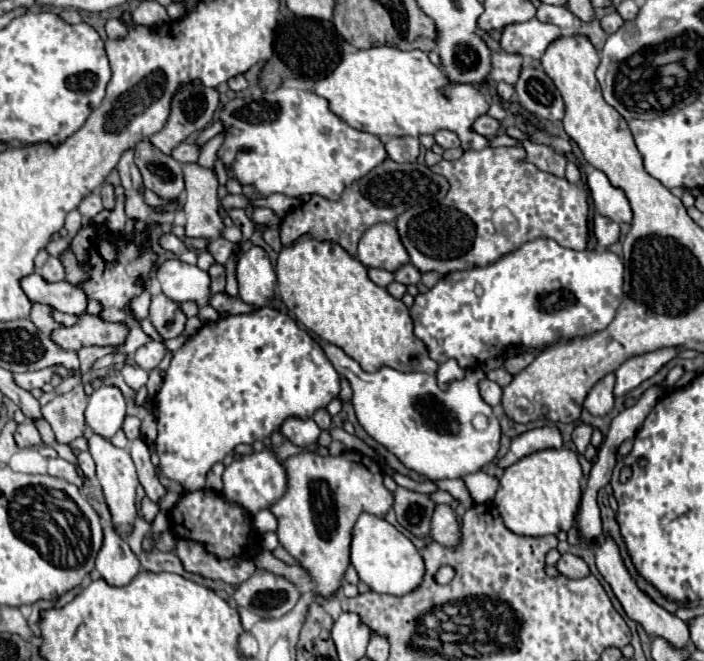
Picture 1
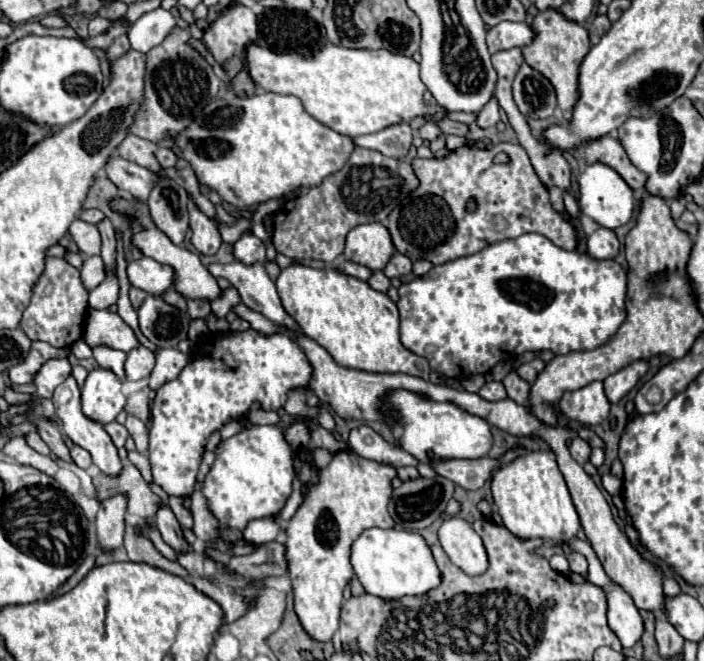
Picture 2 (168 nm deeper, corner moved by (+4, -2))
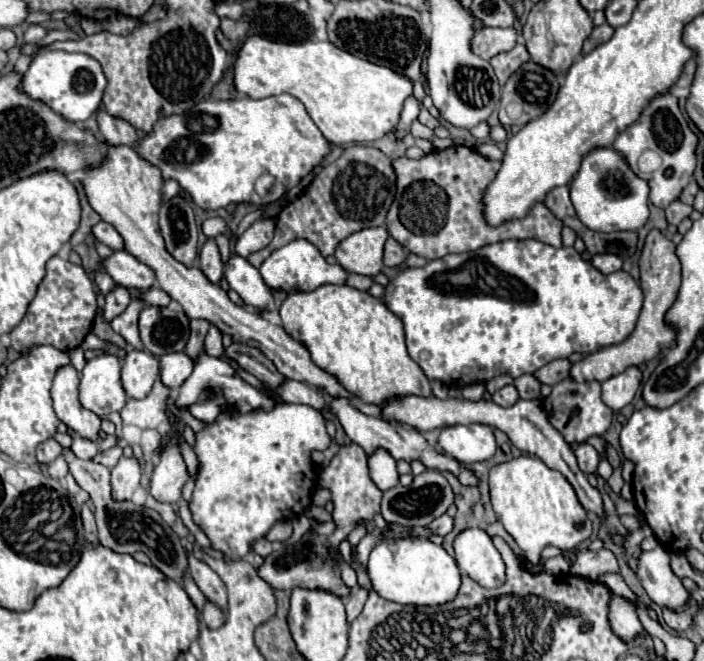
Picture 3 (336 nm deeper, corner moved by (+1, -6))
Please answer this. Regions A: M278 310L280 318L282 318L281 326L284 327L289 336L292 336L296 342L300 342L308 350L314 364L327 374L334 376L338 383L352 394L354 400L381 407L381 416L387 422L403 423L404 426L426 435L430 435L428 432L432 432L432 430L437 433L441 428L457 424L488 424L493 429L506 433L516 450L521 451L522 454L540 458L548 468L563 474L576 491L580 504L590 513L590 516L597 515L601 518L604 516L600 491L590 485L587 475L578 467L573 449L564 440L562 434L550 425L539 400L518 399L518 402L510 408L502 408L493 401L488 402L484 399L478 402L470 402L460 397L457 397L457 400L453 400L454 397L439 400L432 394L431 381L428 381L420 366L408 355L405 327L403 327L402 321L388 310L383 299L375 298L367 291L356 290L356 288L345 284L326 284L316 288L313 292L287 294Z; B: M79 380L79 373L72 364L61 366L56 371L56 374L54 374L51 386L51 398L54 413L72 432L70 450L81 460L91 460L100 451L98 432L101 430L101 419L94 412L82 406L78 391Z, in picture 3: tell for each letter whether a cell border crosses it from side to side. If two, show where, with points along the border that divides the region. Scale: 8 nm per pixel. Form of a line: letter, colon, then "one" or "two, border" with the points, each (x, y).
A: two, border (432, 395), (406, 395), (401, 398), (393, 398), (381, 407)
B: two, border (72, 433), (76, 432), (86, 438), (98, 441)

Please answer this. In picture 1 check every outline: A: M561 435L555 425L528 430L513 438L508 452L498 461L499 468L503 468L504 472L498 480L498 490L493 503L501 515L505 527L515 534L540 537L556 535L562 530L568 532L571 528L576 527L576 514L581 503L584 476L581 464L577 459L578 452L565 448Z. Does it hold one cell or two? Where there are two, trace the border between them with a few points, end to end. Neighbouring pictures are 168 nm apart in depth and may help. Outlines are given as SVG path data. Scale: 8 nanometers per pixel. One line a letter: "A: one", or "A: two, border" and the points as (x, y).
A: two, border (564, 447), (549, 447), (533, 451), (504, 469)

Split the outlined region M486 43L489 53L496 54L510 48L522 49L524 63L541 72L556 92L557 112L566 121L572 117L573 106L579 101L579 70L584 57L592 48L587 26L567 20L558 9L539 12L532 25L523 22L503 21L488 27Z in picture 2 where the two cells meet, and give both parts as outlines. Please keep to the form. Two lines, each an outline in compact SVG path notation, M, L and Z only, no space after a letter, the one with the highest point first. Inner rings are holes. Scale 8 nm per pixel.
M558 9L539 12L532 20L536 36L531 45L522 49L524 63L541 72L556 92L557 112L566 121L572 117L573 106L579 101L579 70L584 57L592 48L587 26L567 20Z
M503 21L488 27L486 43L489 53L496 54L510 48L523 49L532 44L536 36L532 25L523 22Z

